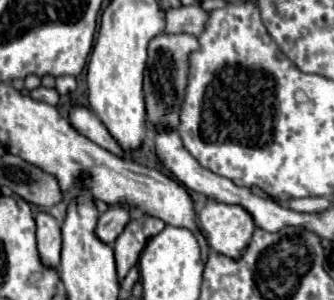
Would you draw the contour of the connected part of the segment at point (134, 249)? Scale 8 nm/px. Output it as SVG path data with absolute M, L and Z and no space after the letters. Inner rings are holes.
M142 215L138 219L132 219L124 231L118 235L114 241L114 255L116 255L116 269L118 269L118 279L122 281L128 273L130 267L138 263L138 257L146 245L146 241L154 235L158 235L166 223L162 219Z

